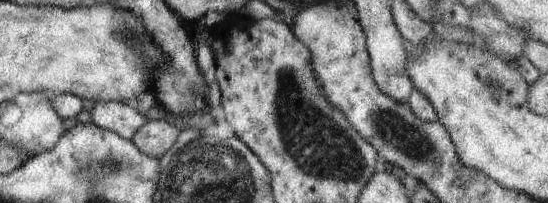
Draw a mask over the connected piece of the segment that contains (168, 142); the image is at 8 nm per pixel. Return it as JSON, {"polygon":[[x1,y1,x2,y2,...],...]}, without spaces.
{"polygon":[[149,120,132,139,140,151,148,156,161,158,175,145,183,130,165,120]]}

